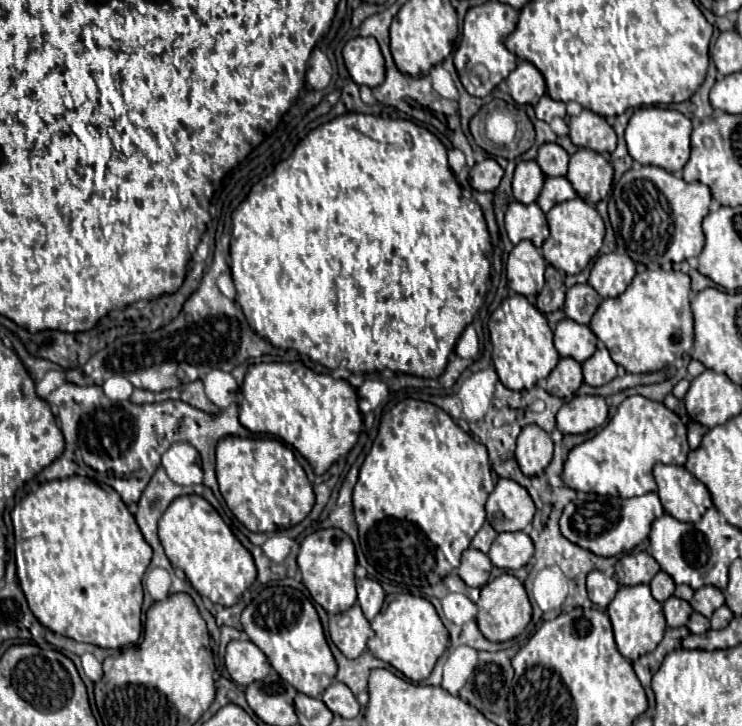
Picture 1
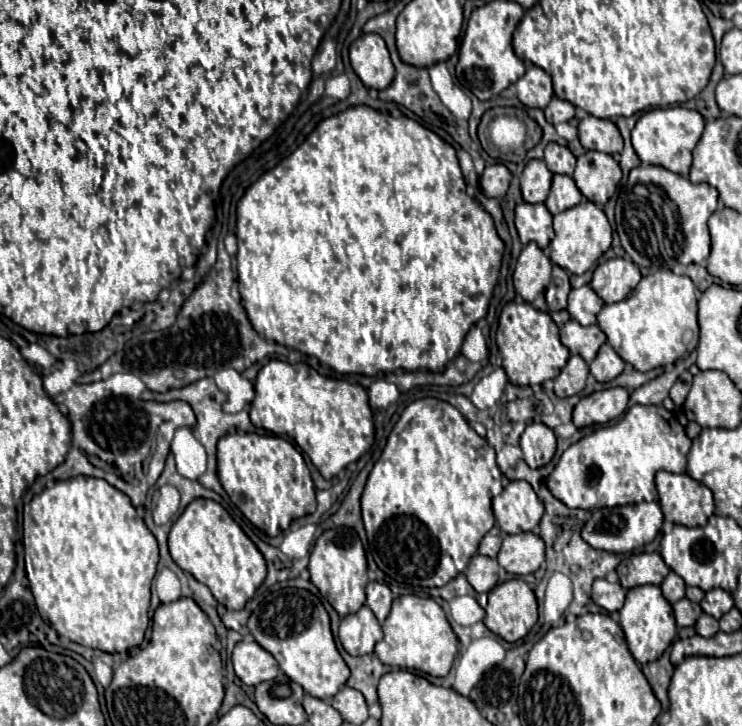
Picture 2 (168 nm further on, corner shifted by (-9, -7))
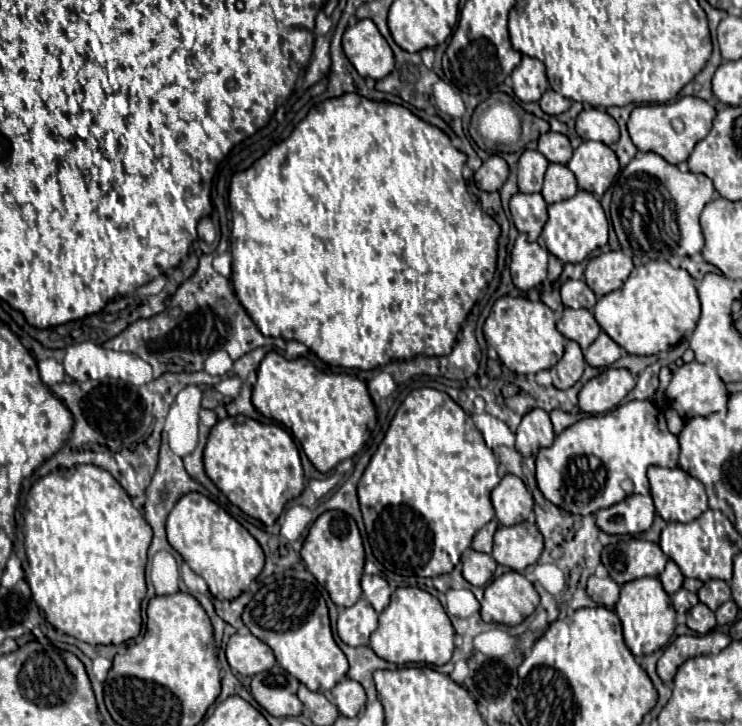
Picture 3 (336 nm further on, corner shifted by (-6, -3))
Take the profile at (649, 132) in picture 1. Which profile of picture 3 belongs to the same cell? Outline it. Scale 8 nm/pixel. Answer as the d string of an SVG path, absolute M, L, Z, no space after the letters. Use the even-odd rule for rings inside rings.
M683 96L683 98L679 98L675 102L667 102L667 104L635 106L631 112L631 118L627 122L627 130L629 130L633 144L639 150L657 152L669 164L681 166L687 162L695 144L709 134L715 116L717 116L717 110L709 102L705 102L697 96Z

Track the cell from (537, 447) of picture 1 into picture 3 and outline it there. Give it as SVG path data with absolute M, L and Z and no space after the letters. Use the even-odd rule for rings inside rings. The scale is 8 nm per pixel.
M533 408L523 416L523 420L517 428L515 448L523 456L535 456L537 450L543 446L549 446L553 442L553 438L555 438L555 434L553 434L549 414L541 408Z

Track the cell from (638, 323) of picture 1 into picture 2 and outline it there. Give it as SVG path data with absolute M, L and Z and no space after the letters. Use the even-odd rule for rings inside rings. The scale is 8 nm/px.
M658 270L644 276L628 298L616 304L606 304L598 314L598 326L616 354L638 372L674 364L676 360L688 358L688 354L698 346L696 286L688 276Z

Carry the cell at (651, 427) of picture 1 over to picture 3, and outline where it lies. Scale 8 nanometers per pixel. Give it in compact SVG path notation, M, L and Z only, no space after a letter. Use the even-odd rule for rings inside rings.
M631 400L627 404L619 404L607 414L601 416L587 416L565 428L561 434L555 436L549 448L541 448L535 456L535 478L541 494L571 514L595 514L601 508L609 508L621 502L625 496L631 494L649 494L649 480L647 468L651 464L666 464L666 467L677 466L679 460L679 442L667 430L663 412L651 400Z

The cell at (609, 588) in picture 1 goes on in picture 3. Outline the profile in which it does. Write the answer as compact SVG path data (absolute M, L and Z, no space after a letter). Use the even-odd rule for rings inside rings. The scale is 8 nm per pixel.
M591 576L587 582L587 594L605 608L613 608L619 600L619 584L611 578L597 578Z

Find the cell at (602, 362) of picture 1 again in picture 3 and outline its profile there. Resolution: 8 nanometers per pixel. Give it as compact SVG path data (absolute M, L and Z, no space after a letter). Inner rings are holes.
M601 332L597 336L597 340L587 348L585 352L585 360L589 366L595 368L609 368L617 358L621 356L621 348L619 344L615 344L605 332Z

